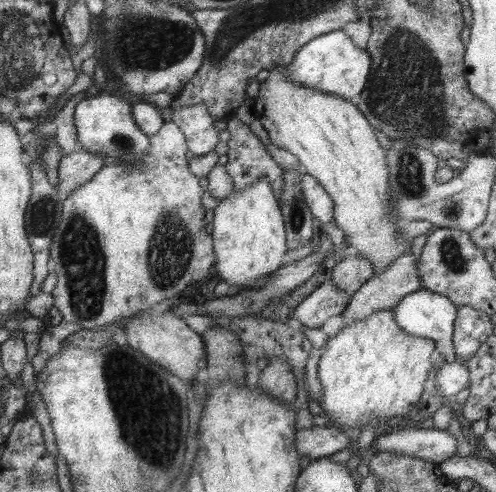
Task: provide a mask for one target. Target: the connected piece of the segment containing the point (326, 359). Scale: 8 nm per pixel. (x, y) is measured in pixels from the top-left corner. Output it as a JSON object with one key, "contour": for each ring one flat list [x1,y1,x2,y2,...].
{"contour":[[393,308,377,311,374,314,351,322,344,326,333,336,326,340,327,348,320,354,317,365,317,379,321,384,321,397,319,406,321,414,327,415,335,427,347,429,348,427,363,428,367,421,376,417,378,419,400,420,403,413,417,403,423,381,431,369,431,353,435,349,435,342,429,338,408,336,393,320]]}

